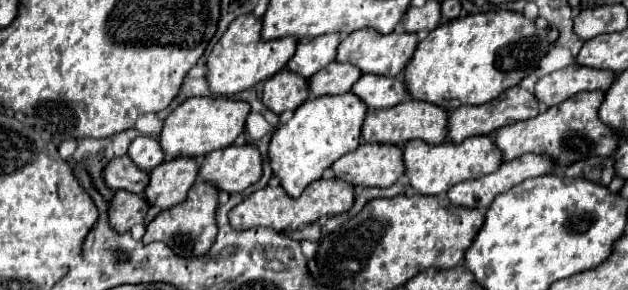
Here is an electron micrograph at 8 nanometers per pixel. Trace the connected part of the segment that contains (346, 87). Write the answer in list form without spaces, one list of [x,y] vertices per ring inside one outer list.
[[[334,61],[332,65],[318,71],[314,77],[310,77],[310,91],[314,95],[340,95],[352,89],[352,85],[358,81],[362,73],[356,69],[356,65],[340,65]]]

